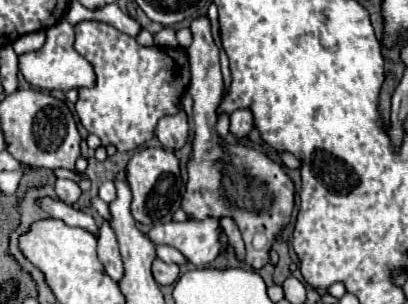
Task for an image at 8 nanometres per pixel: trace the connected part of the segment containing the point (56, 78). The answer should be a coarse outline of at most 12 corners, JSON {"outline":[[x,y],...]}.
{"outline":[[66,20],[40,50],[18,56],[28,84],[66,92],[94,86]]}

